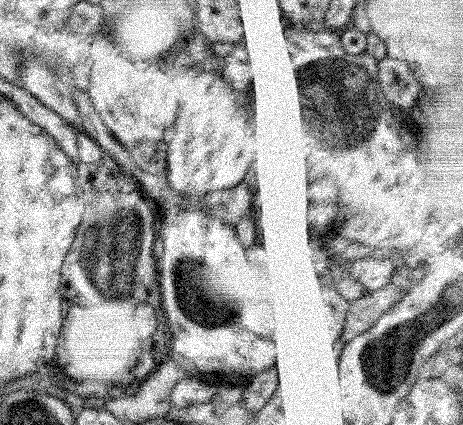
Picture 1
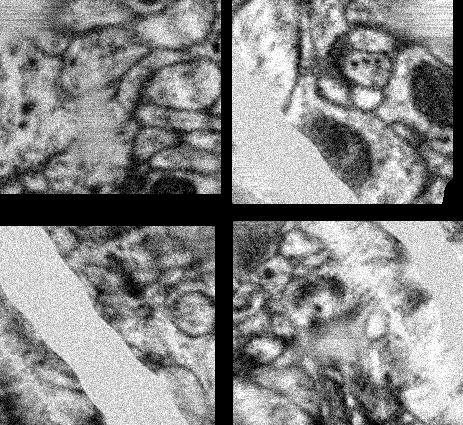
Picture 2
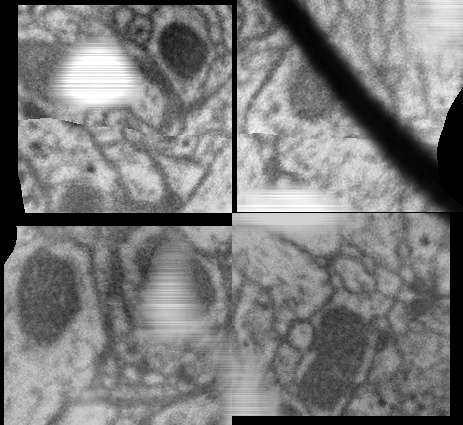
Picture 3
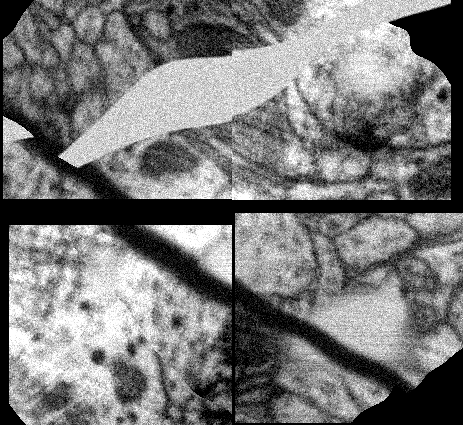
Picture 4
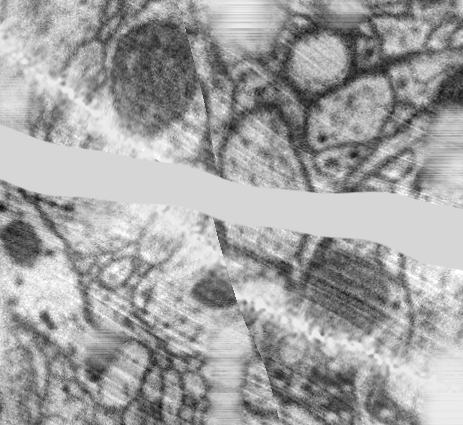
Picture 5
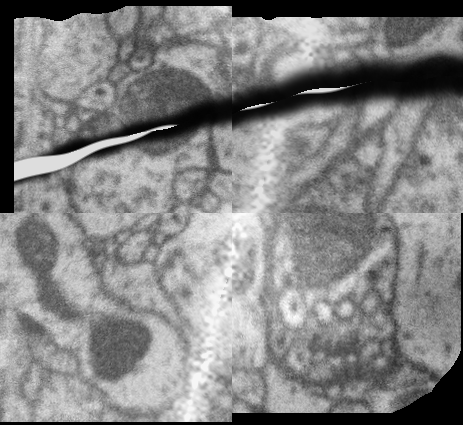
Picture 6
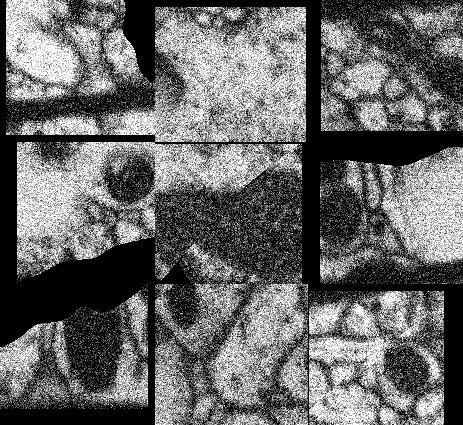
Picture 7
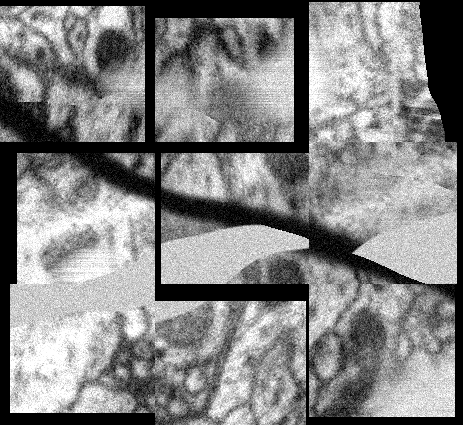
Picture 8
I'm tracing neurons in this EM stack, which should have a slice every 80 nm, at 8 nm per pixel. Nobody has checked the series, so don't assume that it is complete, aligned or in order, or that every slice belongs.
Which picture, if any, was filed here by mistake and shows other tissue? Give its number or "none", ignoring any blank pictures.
7

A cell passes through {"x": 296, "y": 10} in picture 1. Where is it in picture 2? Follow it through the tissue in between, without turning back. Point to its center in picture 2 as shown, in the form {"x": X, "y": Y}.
{"x": 196, "y": 85}

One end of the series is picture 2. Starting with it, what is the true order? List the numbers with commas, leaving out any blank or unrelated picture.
2, 3, 8, 4, 5, 6, 1

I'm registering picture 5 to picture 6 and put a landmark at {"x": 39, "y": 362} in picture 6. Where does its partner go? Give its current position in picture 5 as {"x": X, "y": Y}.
{"x": 34, "y": 361}

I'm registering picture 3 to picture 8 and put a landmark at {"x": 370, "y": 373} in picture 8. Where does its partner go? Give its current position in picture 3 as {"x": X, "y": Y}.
{"x": 348, "y": 353}

